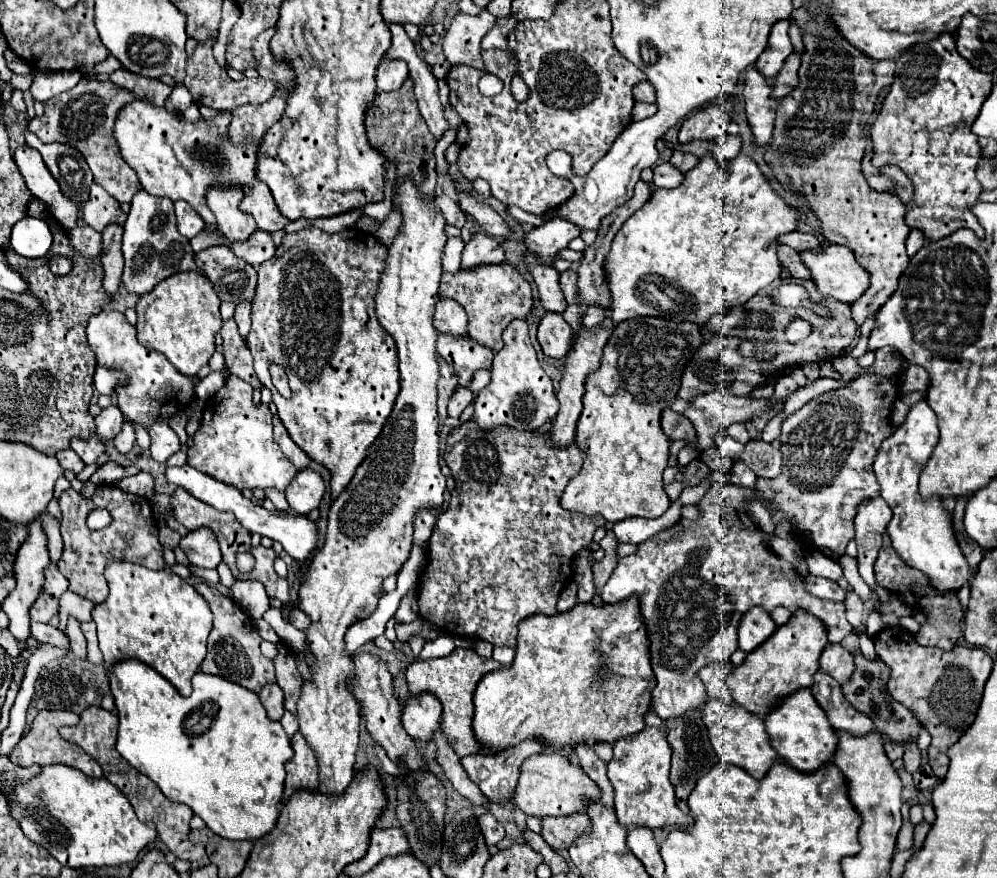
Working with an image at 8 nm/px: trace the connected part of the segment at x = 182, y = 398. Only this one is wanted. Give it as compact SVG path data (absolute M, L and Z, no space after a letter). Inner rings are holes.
M99 312L89 318L87 338L97 356L97 362L103 366L115 366L127 372L129 384L117 390L119 410L135 422L143 422L151 434L151 458L165 462L171 454L179 452L181 443L175 430L169 426L169 416L177 410L187 410L195 398L193 380L181 376L175 366L171 366L163 354L155 354L137 342L135 328L125 320L121 312Z

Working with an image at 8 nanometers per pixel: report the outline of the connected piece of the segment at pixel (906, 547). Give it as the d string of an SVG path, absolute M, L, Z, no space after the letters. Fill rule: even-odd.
M921 400L911 406L907 420L899 426L879 448L875 458L875 474L881 486L881 496L893 510L893 518L887 524L887 532L891 536L895 552L907 562L907 566L923 570L927 578L931 578L931 586L939 590L939 594L957 592L971 578L971 566L967 564L951 526L951 514L943 508L939 498L921 498L917 492L919 472L925 468L935 444L939 442L937 416L931 406Z

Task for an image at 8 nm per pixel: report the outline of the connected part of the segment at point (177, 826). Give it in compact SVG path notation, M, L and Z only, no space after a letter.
M91 706L81 714L81 720L77 726L73 728L61 728L59 730L61 736L77 746L81 746L91 758L95 758L99 762L99 766L103 768L103 776L115 784L131 802L137 818L141 822L153 822L157 828L159 838L165 842L165 846L181 860L187 862L197 862L207 858L213 848L211 846L203 846L203 844L195 844L187 838L189 834L189 820L193 816L193 810L185 804L175 804L169 798L163 796L163 792L157 788L157 784L153 780L149 780L147 776L143 776L141 772L137 772L125 758L121 758L121 754L117 754L115 750L115 740L117 740L117 716L99 708L99 706Z

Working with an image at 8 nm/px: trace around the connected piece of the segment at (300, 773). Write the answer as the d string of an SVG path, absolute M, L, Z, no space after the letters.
M295 734L291 738L293 746L293 758L285 764L287 770L287 780L285 780L285 794L283 802L287 802L299 788L309 788L311 792L317 790L319 782L319 770L317 770L317 758L315 752L307 746L307 740L303 734Z

